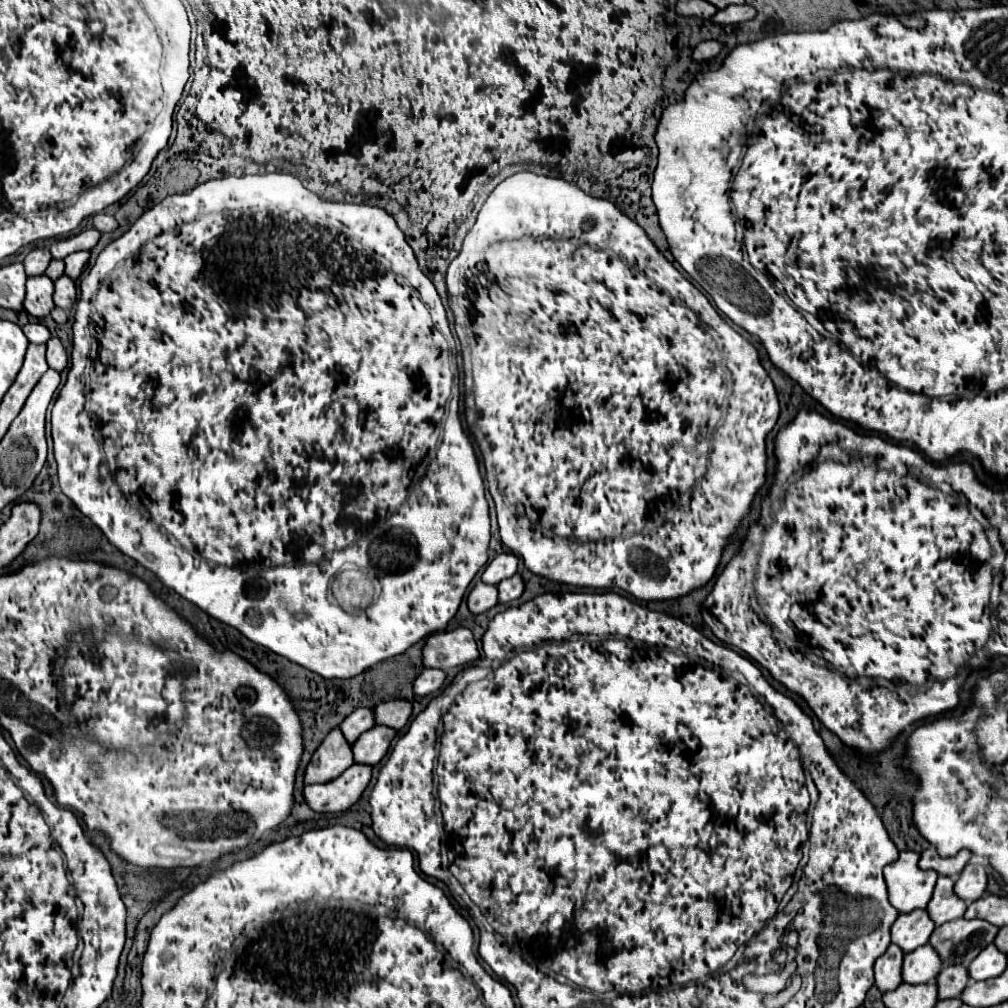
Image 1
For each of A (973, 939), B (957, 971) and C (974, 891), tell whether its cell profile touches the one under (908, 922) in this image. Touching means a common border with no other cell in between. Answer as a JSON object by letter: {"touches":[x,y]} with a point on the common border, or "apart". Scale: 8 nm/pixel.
{"A":{"touches":[930,934]},"B":"apart","C":"apart"}

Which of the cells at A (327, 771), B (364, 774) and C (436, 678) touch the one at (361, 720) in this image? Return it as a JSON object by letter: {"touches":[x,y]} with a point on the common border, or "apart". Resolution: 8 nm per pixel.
{"A":{"touches":[344,736]},"B":"apart","C":"apart"}

